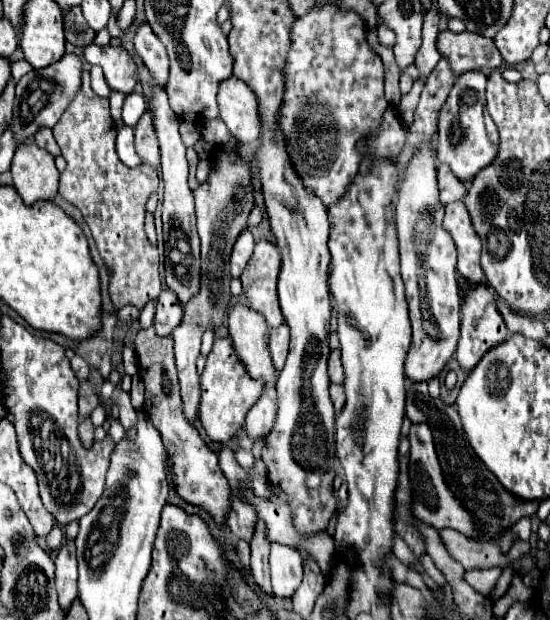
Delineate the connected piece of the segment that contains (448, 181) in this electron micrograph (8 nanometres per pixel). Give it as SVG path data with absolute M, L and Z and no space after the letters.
M437 163L437 185L441 193L441 203L447 205L451 201L459 201L465 195L465 183L461 183L453 171L445 163Z

